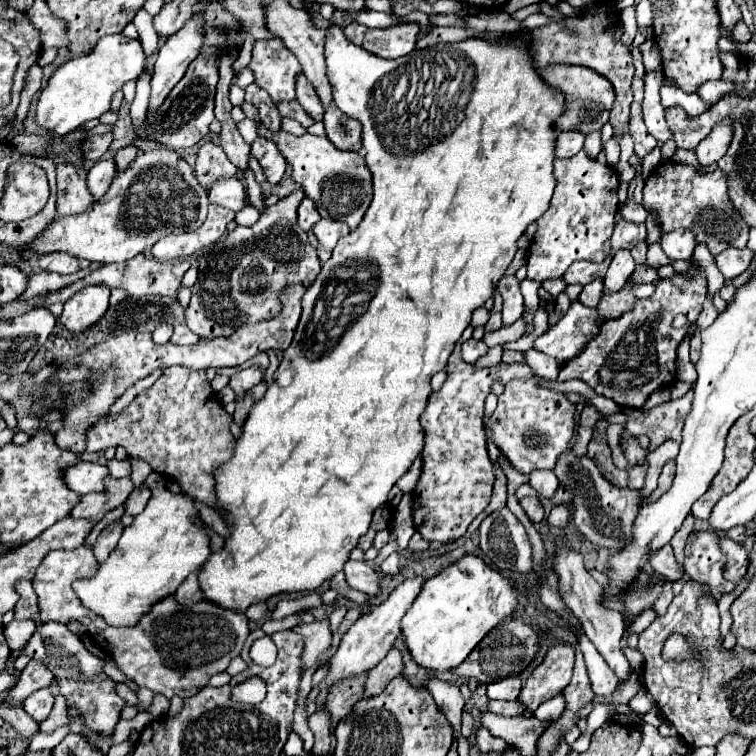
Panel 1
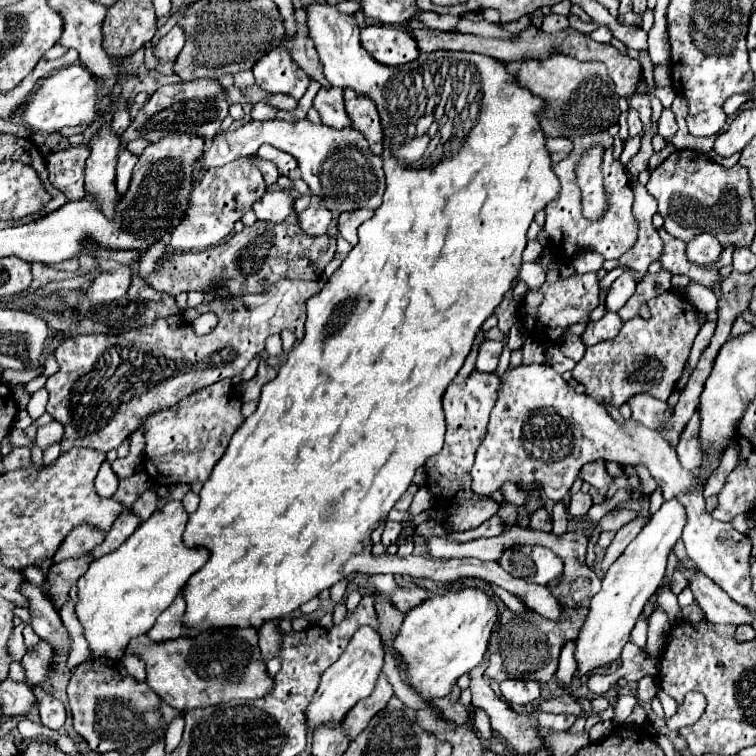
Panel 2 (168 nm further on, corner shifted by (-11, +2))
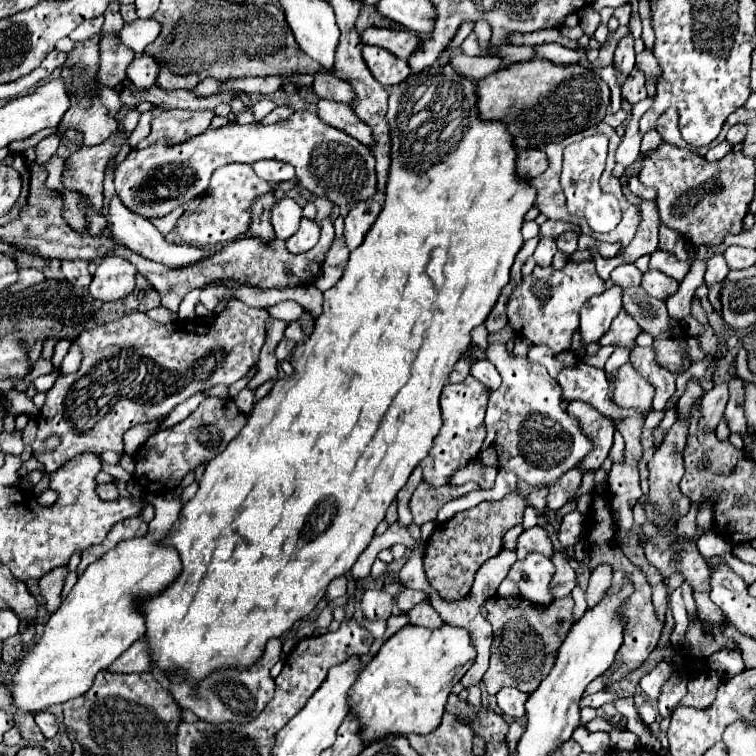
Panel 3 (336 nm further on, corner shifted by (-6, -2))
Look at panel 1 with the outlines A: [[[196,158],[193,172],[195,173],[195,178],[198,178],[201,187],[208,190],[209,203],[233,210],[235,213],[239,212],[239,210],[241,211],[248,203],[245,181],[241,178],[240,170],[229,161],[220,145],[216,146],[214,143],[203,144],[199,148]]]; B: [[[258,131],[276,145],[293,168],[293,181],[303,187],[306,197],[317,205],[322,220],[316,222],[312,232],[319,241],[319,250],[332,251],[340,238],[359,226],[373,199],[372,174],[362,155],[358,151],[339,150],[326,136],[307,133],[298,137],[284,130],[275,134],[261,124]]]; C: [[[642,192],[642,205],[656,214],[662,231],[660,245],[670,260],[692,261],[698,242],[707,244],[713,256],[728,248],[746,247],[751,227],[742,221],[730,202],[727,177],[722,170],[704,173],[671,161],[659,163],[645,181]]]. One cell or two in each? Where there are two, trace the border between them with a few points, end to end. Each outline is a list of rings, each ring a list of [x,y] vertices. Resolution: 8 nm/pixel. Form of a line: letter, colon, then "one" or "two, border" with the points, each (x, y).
A: two, border (240, 176), (219, 177), (212, 182), (208, 190)
B: two, border (322, 219), (329, 218), (341, 221), (350, 230)
C: two, border (662, 231), (676, 227), (685, 227), (692, 233), (697, 242)

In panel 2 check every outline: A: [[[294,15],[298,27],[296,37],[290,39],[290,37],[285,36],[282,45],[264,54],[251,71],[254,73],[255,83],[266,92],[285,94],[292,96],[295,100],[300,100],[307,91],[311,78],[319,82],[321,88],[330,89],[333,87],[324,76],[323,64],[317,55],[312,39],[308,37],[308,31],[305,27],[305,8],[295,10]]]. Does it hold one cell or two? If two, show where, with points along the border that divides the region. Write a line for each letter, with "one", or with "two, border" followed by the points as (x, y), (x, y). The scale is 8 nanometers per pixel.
A: two, border (282, 45), (290, 52), (293, 60), (310, 79)

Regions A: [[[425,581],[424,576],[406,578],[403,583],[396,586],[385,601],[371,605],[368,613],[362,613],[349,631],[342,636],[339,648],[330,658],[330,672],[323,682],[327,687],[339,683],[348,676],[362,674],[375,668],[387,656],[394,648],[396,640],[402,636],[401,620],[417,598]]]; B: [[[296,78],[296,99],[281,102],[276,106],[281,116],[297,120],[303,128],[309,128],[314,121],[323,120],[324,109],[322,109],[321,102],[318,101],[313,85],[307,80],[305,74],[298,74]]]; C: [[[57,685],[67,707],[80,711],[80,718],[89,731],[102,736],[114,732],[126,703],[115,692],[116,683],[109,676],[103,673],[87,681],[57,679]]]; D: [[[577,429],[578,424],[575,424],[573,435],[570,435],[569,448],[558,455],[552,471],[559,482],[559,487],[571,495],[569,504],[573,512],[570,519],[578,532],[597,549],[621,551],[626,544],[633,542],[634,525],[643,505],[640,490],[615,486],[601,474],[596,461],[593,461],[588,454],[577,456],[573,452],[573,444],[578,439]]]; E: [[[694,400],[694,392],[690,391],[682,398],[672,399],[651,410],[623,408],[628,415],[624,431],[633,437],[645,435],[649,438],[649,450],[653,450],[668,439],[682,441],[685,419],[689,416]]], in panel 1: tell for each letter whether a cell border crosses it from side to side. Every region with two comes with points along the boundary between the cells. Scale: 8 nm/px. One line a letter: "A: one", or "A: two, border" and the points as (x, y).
A: one
B: two, border (296, 98), (298, 103), (314, 120)
C: one
D: one
E: one

